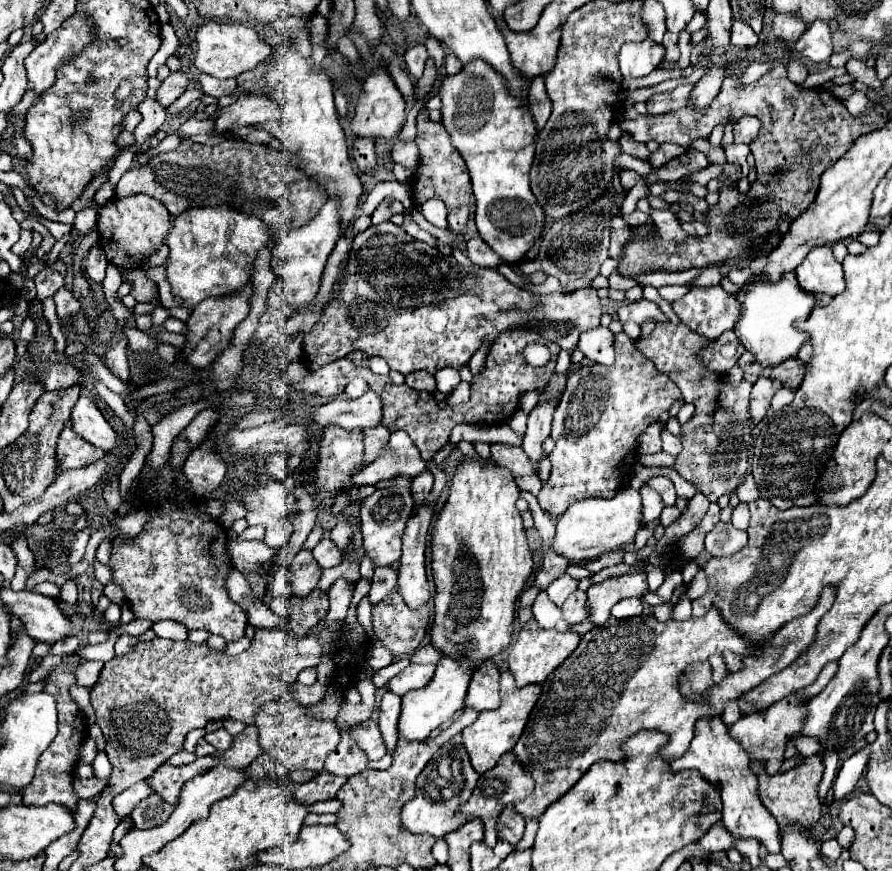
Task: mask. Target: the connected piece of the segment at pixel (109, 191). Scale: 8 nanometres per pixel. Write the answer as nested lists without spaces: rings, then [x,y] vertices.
[[[104,181],[104,183],[100,185],[100,189],[94,193],[94,203],[98,203],[98,205],[106,203],[106,201],[110,201],[110,199],[114,197],[114,193],[116,193],[114,185],[112,185],[110,181]]]

